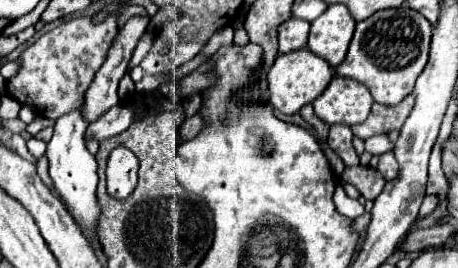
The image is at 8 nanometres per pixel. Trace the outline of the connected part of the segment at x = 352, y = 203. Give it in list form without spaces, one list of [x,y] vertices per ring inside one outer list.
[[[337,185],[337,191],[335,191],[335,207],[341,215],[351,219],[357,219],[359,215],[365,213],[365,207],[357,199],[351,199],[341,185]]]

